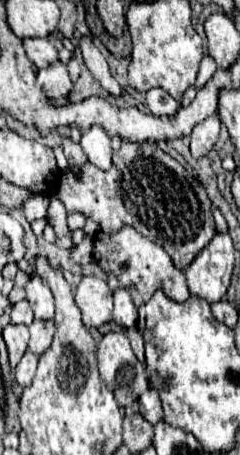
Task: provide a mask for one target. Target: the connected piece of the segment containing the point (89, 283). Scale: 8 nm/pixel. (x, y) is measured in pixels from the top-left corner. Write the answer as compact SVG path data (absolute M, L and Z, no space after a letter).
M83 277L75 293L75 303L81 309L87 327L101 327L111 321L113 293L107 281L99 277Z

